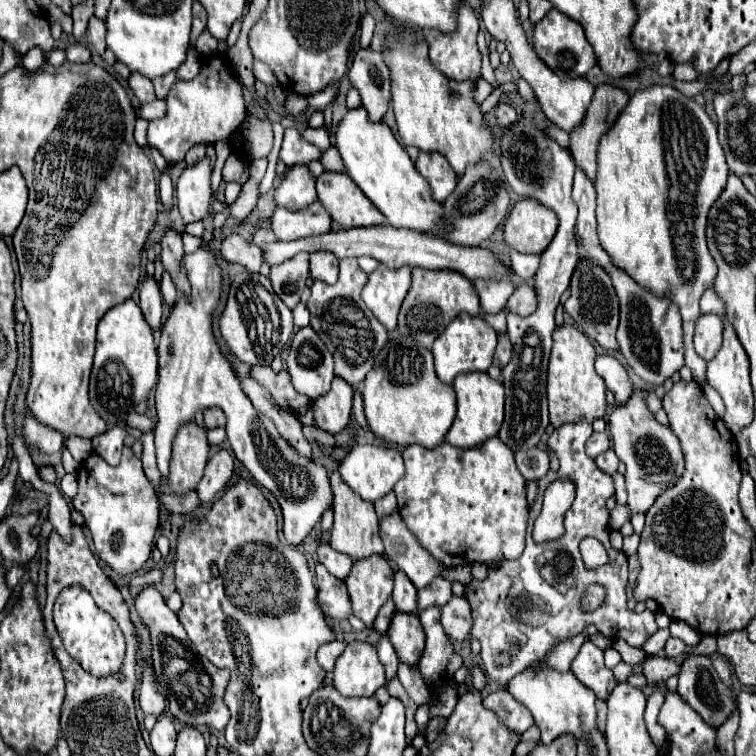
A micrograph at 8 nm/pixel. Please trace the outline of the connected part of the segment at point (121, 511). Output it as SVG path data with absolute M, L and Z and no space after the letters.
M124 446L118 466L106 464L98 454L90 454L78 470L78 494L72 506L84 516L84 528L94 540L94 550L116 574L126 576L144 566L152 554L152 540L158 530L158 496L130 446Z

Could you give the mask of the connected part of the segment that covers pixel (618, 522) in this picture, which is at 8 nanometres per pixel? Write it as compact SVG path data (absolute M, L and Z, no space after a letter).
M616 506L614 510L610 510L610 526L612 526L614 530L618 530L618 528L630 518L626 510L628 510L626 506Z

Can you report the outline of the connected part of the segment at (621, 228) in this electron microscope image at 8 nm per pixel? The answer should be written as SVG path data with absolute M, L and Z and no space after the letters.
M652 86L636 92L618 118L602 136L598 148L598 176L594 186L598 196L596 218L600 246L610 256L614 268L624 270L654 296L666 296L678 306L686 344L686 366L692 370L696 384L704 386L707 363L696 354L693 336L694 322L700 316L700 296L716 278L716 262L706 246L706 220L730 174L718 142L718 130L702 106L672 86Z

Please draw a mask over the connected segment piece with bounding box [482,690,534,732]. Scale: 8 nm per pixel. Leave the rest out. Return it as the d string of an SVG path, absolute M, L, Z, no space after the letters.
M506 690L492 692L492 694L484 696L482 702L486 708L494 710L498 714L498 718L514 732L526 732L534 724L528 708L524 708L524 704L514 700Z

